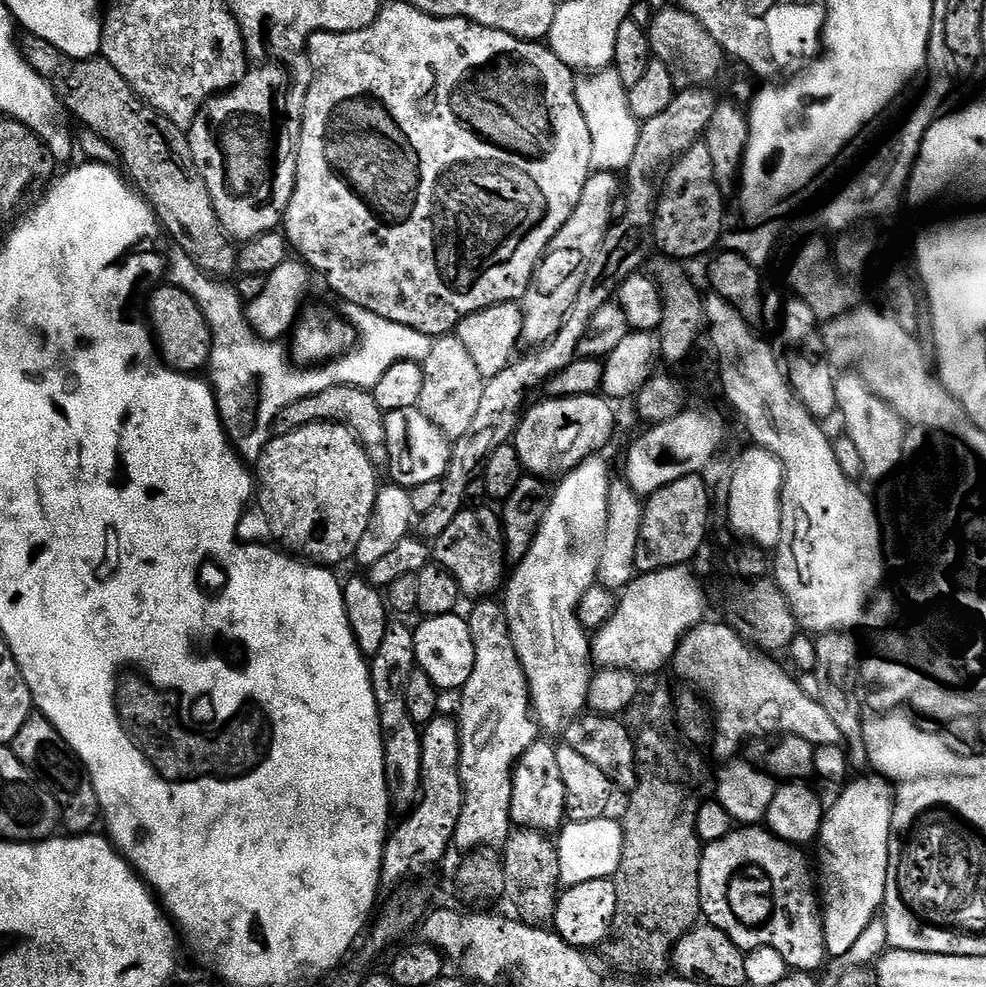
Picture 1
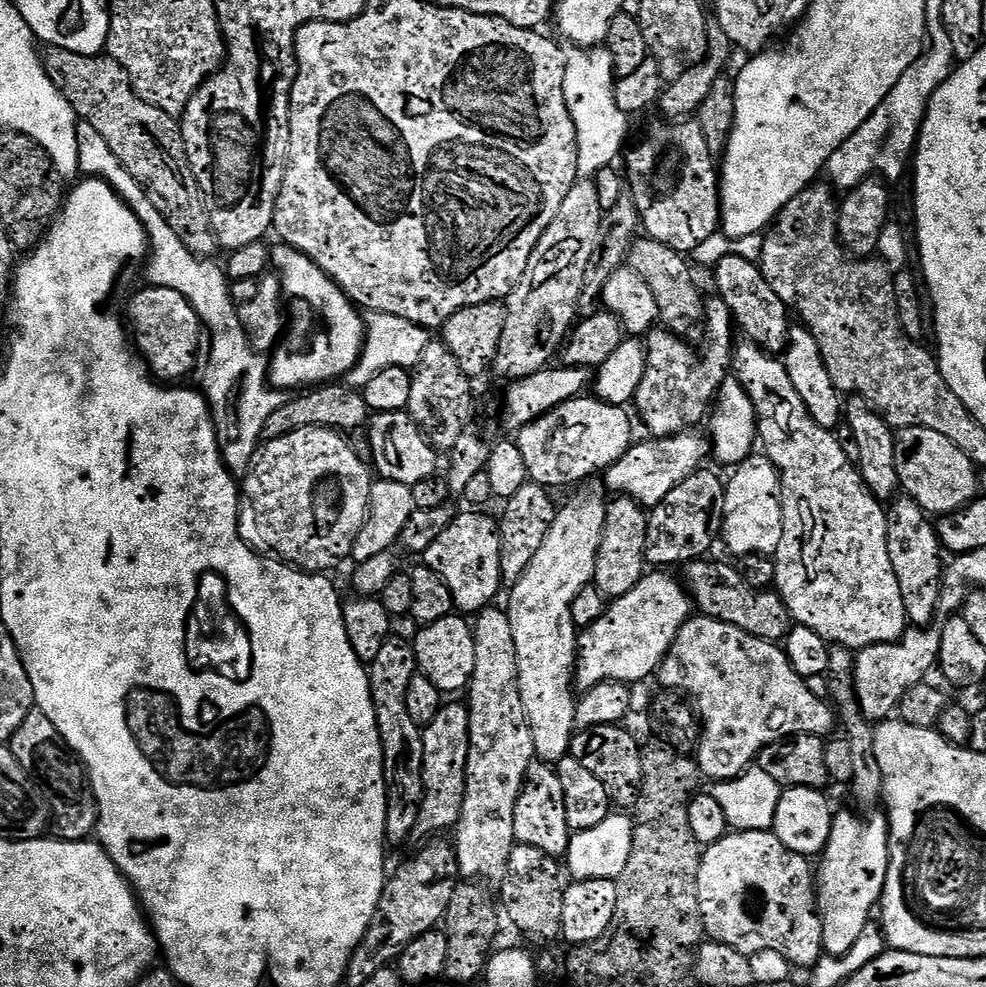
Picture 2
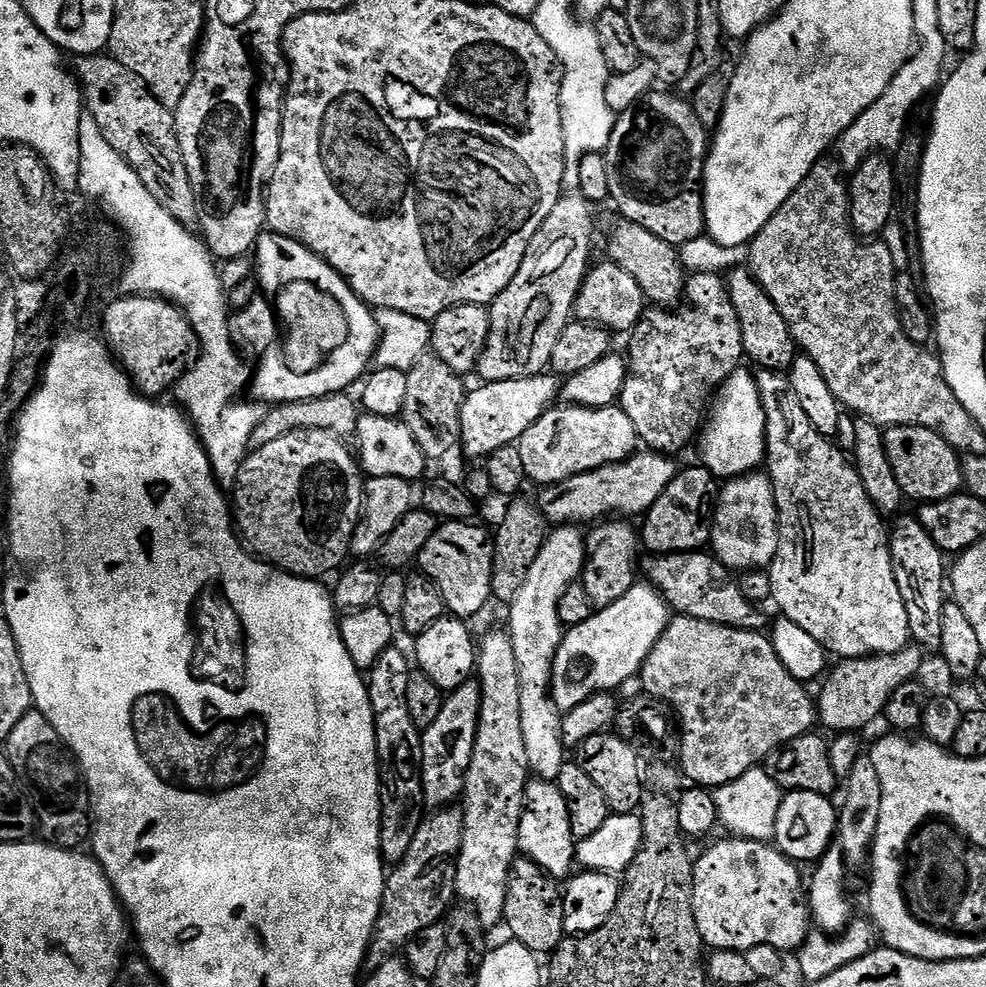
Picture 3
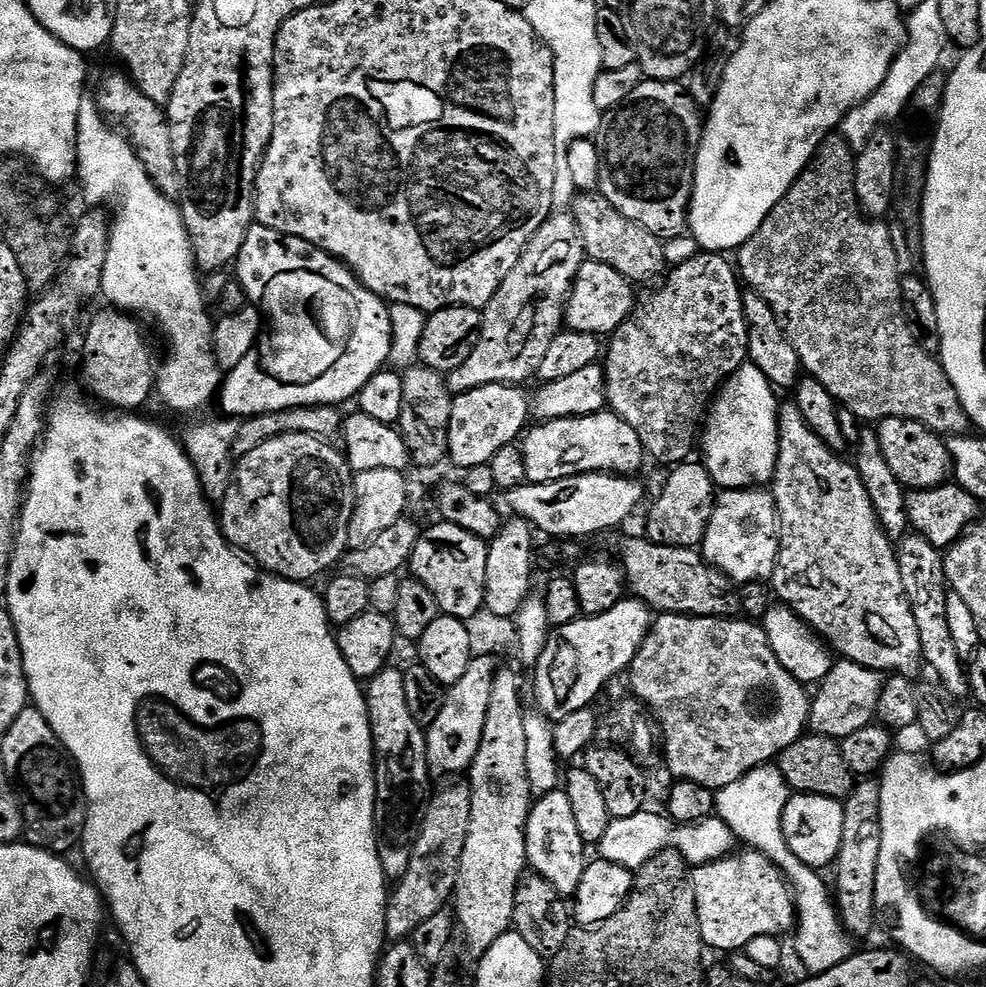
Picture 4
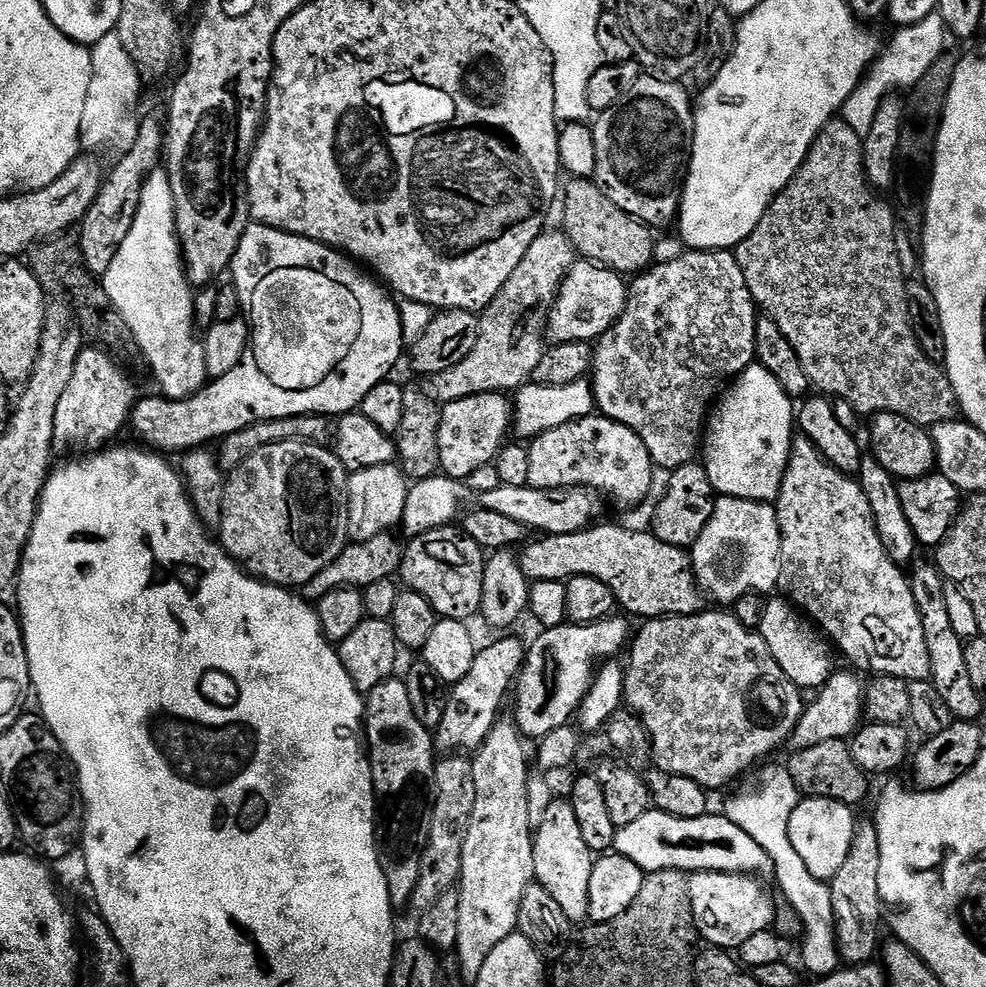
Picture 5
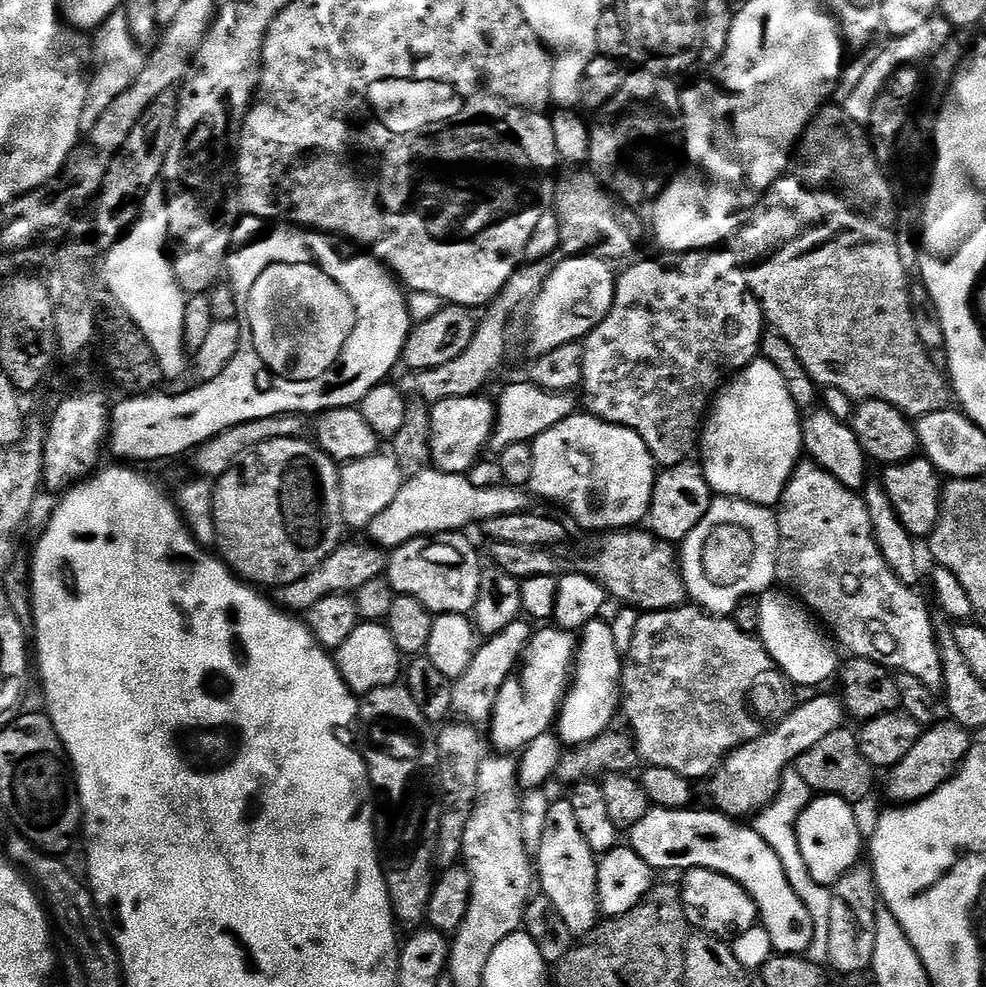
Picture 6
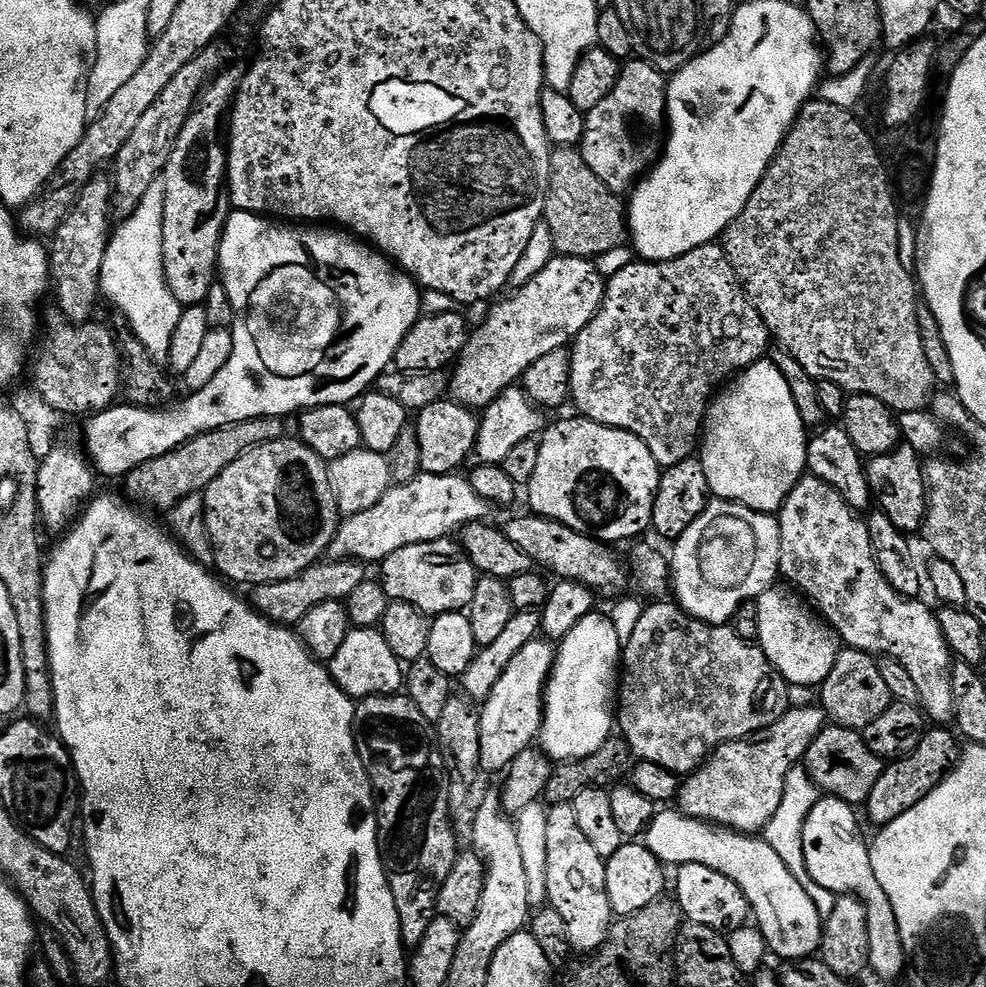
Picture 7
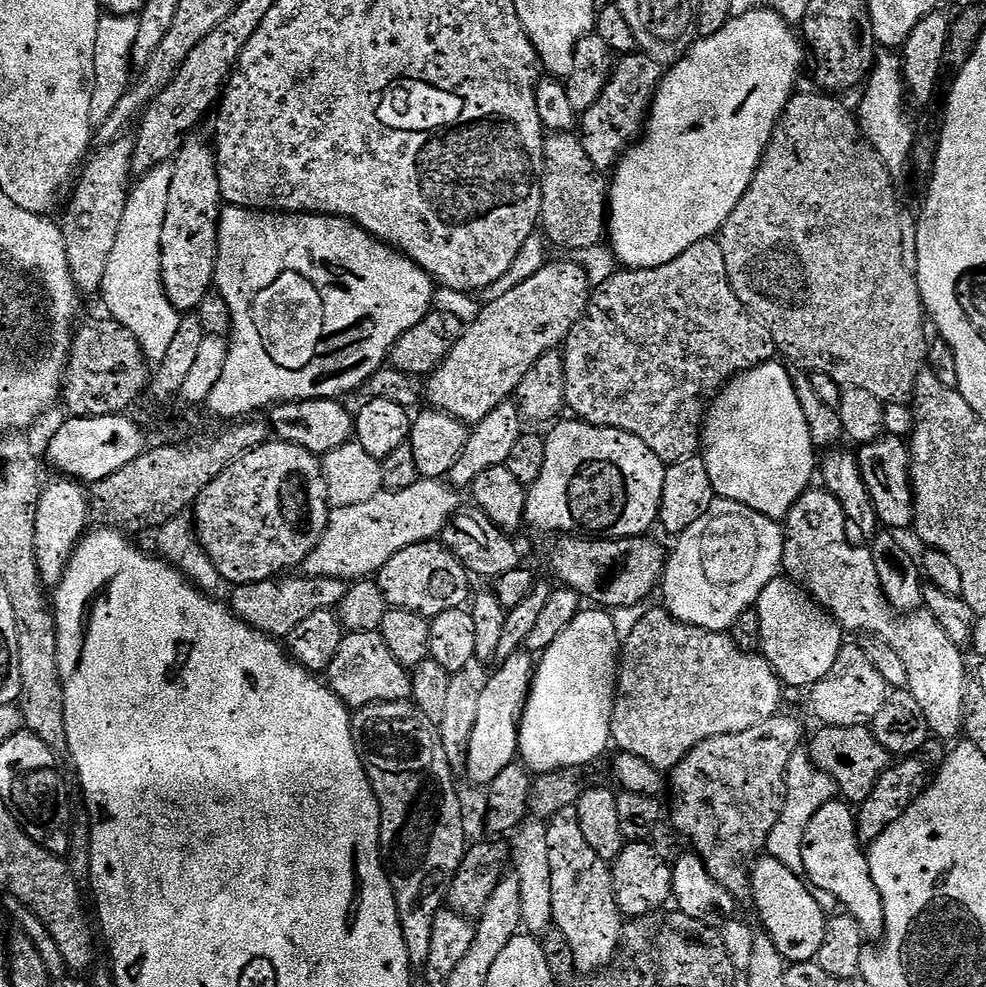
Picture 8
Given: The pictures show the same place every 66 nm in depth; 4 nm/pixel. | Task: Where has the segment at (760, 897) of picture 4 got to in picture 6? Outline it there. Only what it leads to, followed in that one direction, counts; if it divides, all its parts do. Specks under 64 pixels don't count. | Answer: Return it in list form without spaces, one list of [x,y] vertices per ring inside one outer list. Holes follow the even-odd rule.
[[[689,868],[683,873],[684,884],[679,885],[680,901],[684,904],[689,925],[697,932],[709,932],[711,936],[735,938],[746,934],[746,930],[757,927],[758,913],[754,898],[738,882],[709,868]]]

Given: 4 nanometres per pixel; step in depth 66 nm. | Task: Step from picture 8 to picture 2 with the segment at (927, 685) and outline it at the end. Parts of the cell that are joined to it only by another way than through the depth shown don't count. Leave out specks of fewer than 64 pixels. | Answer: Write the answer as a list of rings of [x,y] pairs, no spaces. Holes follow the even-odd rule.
[[[740,342],[732,353],[731,371],[755,408],[763,455],[780,472],[784,521],[782,542],[778,542],[778,550],[774,554],[774,588],[783,598],[788,613],[799,627],[814,630],[814,634],[832,646],[859,650],[872,644],[897,643],[910,625],[894,566],[890,566],[885,505],[870,494],[860,476],[859,467],[854,466],[842,450],[837,433],[818,426],[818,422],[808,416],[802,398],[798,398],[798,390],[794,390],[794,382],[790,382],[783,359],[763,352],[756,344]]]

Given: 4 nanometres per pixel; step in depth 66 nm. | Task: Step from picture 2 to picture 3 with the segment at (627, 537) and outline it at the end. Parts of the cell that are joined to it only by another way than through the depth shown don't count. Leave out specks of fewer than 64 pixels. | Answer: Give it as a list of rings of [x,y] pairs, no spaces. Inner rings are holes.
[[[608,518],[597,523],[596,528],[586,536],[586,559],[582,573],[582,582],[586,586],[586,594],[599,610],[618,602],[638,583],[636,576],[636,559],[642,553],[642,536],[639,531],[631,528],[624,518]]]

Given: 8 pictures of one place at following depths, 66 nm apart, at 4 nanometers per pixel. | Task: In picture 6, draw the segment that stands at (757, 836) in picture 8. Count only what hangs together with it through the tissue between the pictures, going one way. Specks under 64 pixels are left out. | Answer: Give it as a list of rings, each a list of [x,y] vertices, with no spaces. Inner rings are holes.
[[[816,696],[804,705],[793,707],[788,717],[765,736],[759,736],[754,742],[736,748],[724,759],[724,763],[712,773],[706,787],[712,795],[717,809],[729,818],[751,817],[771,804],[778,794],[784,773],[795,765],[796,760],[810,746],[818,746],[826,734],[838,730],[846,720],[841,697]]]

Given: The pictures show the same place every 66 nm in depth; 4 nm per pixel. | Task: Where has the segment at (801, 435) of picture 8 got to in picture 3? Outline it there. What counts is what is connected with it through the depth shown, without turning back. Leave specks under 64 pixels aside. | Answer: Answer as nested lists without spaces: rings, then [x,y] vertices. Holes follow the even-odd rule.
[[[744,371],[733,372],[720,385],[719,399],[715,401],[698,440],[700,456],[704,459],[701,460],[703,467],[709,468],[717,478],[735,478],[755,473],[759,469],[756,467],[759,464],[761,467],[768,455],[768,422],[764,403],[755,375],[751,371]]]

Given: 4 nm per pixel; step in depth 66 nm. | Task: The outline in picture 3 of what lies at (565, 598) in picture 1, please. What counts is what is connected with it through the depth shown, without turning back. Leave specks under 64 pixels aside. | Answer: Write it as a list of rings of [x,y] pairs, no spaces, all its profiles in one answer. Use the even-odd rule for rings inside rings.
[[[560,526],[545,539],[522,590],[510,602],[506,631],[512,638],[514,658],[518,658],[518,682],[520,683],[520,709],[522,710],[522,732],[526,738],[528,767],[533,777],[559,781],[562,766],[566,763],[564,743],[564,717],[552,700],[552,663],[565,627],[560,623],[559,606],[562,594],[581,579],[586,559],[586,536],[576,526]]]

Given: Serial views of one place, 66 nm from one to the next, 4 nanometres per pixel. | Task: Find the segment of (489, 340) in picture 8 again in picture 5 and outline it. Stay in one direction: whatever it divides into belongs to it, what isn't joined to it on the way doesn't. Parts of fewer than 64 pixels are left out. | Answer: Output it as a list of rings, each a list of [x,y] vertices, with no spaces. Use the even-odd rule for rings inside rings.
[[[577,259],[569,270],[566,279],[560,283],[556,301],[548,315],[547,339],[552,344],[578,342],[579,340],[595,342],[599,340],[602,334],[606,334],[606,330],[610,330],[610,326],[614,326],[614,322],[622,314],[627,301],[628,284],[621,273],[614,271],[612,268],[606,268],[602,264],[595,264],[593,260]]]

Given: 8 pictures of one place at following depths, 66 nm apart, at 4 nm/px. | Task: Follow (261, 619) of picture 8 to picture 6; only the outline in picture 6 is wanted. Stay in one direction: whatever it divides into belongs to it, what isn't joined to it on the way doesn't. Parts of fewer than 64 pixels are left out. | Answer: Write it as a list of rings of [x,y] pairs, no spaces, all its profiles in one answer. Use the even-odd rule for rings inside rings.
[[[341,543],[340,547],[334,550],[334,554],[330,554],[330,558],[326,558],[326,562],[314,566],[314,570],[310,570],[310,574],[306,574],[306,578],[298,578],[298,582],[290,582],[284,588],[275,589],[275,603],[285,612],[307,614],[315,604],[322,602],[322,598],[354,594],[366,582],[374,582],[374,578],[387,573],[389,553],[379,544],[348,543]]]

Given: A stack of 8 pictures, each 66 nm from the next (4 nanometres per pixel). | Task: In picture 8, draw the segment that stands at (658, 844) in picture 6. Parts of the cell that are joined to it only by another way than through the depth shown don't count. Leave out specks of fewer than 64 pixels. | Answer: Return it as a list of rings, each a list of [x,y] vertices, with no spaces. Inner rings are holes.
[[[759,878],[753,879],[750,896],[753,901],[756,899],[756,908],[760,911],[761,922],[764,923],[763,931],[772,939],[774,946],[778,946],[778,954],[782,954],[785,961],[803,964],[817,959],[828,924],[819,901],[813,898],[796,900],[792,892],[784,896],[782,881]]]

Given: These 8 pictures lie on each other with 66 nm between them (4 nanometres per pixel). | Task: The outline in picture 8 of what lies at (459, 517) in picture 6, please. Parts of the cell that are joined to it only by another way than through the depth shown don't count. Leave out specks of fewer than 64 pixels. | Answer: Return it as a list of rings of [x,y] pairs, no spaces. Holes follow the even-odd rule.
[[[421,478],[414,486],[406,486],[406,490],[385,490],[374,494],[370,502],[332,508],[328,513],[328,529],[322,534],[318,546],[314,546],[312,553],[304,559],[303,575],[349,582],[375,577],[398,550],[435,541],[449,518],[461,507],[460,496],[461,493],[447,483]]]

